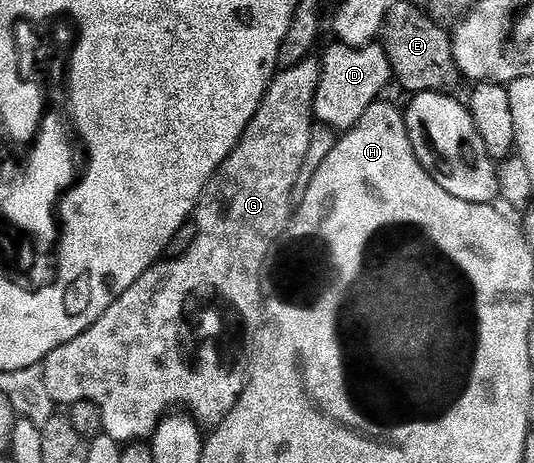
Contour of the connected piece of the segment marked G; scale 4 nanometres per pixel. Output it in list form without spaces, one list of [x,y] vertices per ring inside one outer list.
[[[311,55],[306,61],[301,61],[296,67],[282,69],[274,74],[268,91],[264,95],[252,123],[248,123],[240,143],[232,151],[232,155],[228,155],[228,159],[224,159],[224,163],[214,173],[212,180],[204,187],[202,197],[198,201],[198,208],[192,214],[192,220],[198,228],[196,243],[192,243],[192,247],[188,247],[188,251],[183,257],[163,259],[148,271],[144,271],[144,275],[140,275],[140,279],[136,279],[136,283],[132,283],[132,287],[128,287],[128,291],[124,291],[124,295],[120,295],[116,299],[116,303],[112,303],[112,307],[108,307],[108,311],[104,311],[104,315],[100,315],[100,319],[96,319],[96,323],[92,323],[92,327],[88,327],[88,331],[76,335],[76,339],[64,343],[64,347],[56,347],[56,351],[52,351],[46,356],[41,367],[44,371],[44,383],[48,387],[48,395],[52,395],[55,406],[69,407],[81,401],[96,403],[96,407],[100,407],[104,419],[104,432],[120,443],[145,442],[154,436],[156,427],[161,423],[163,417],[179,407],[185,407],[190,416],[203,427],[221,425],[222,420],[232,411],[232,407],[236,407],[252,368],[252,353],[251,350],[250,353],[246,350],[246,340],[254,336],[257,338],[264,325],[266,315],[264,270],[267,268],[278,242],[282,240],[287,227],[290,226],[292,206],[295,204],[296,179],[300,175],[300,167],[304,167],[304,158],[308,156],[308,143],[312,143],[312,131],[316,127],[314,100],[316,91],[320,87],[321,74],[321,60],[314,55]]]

